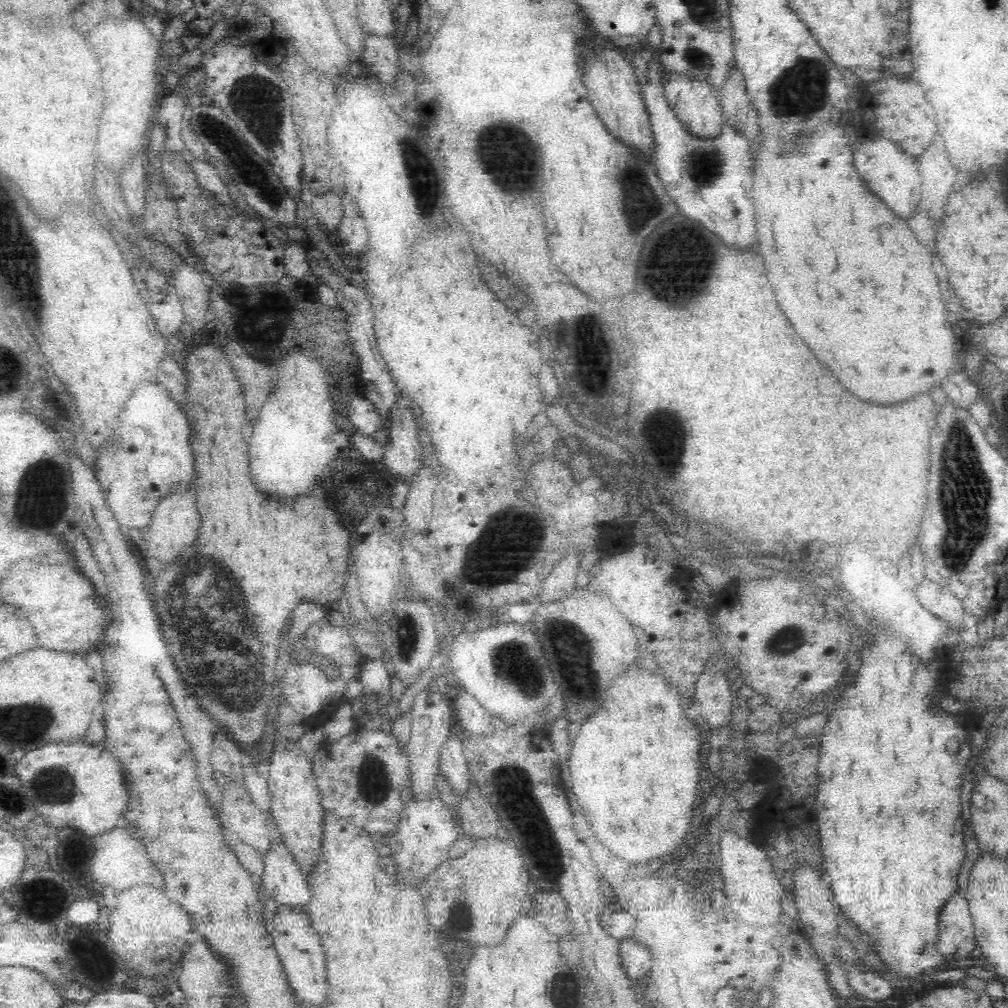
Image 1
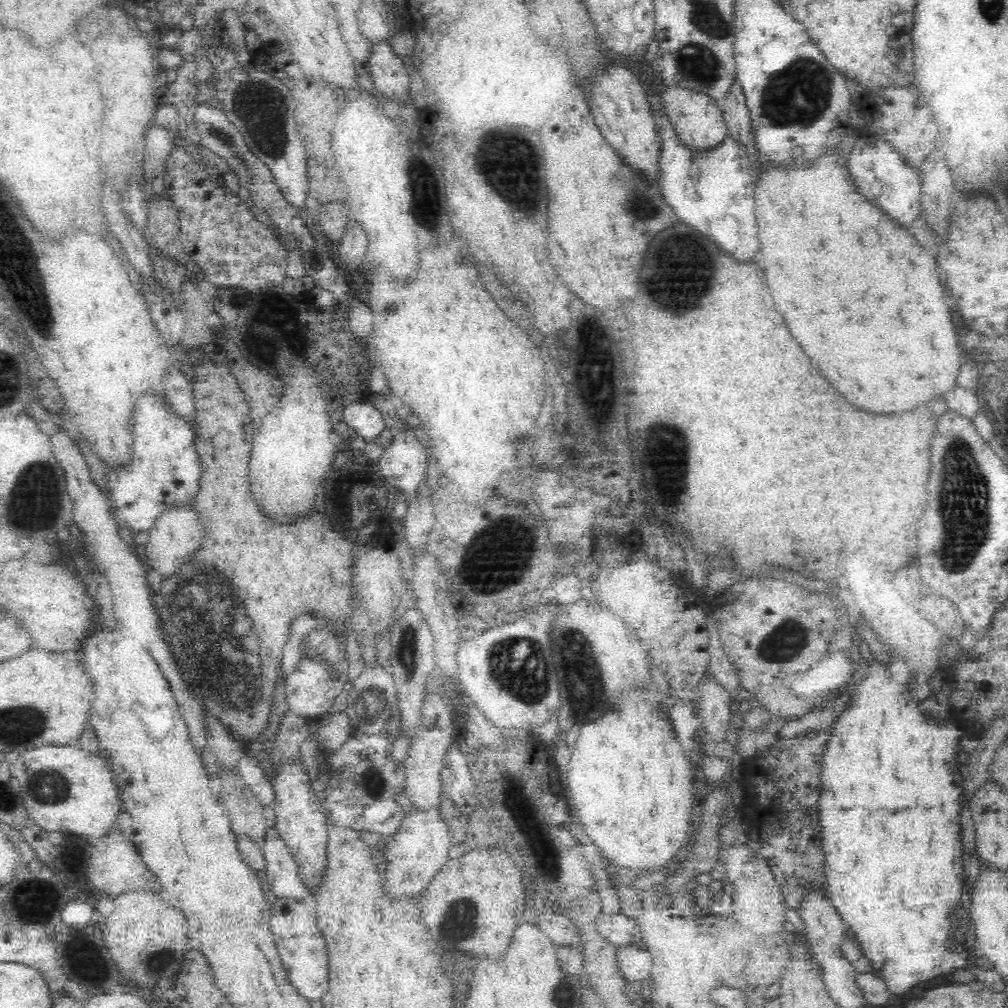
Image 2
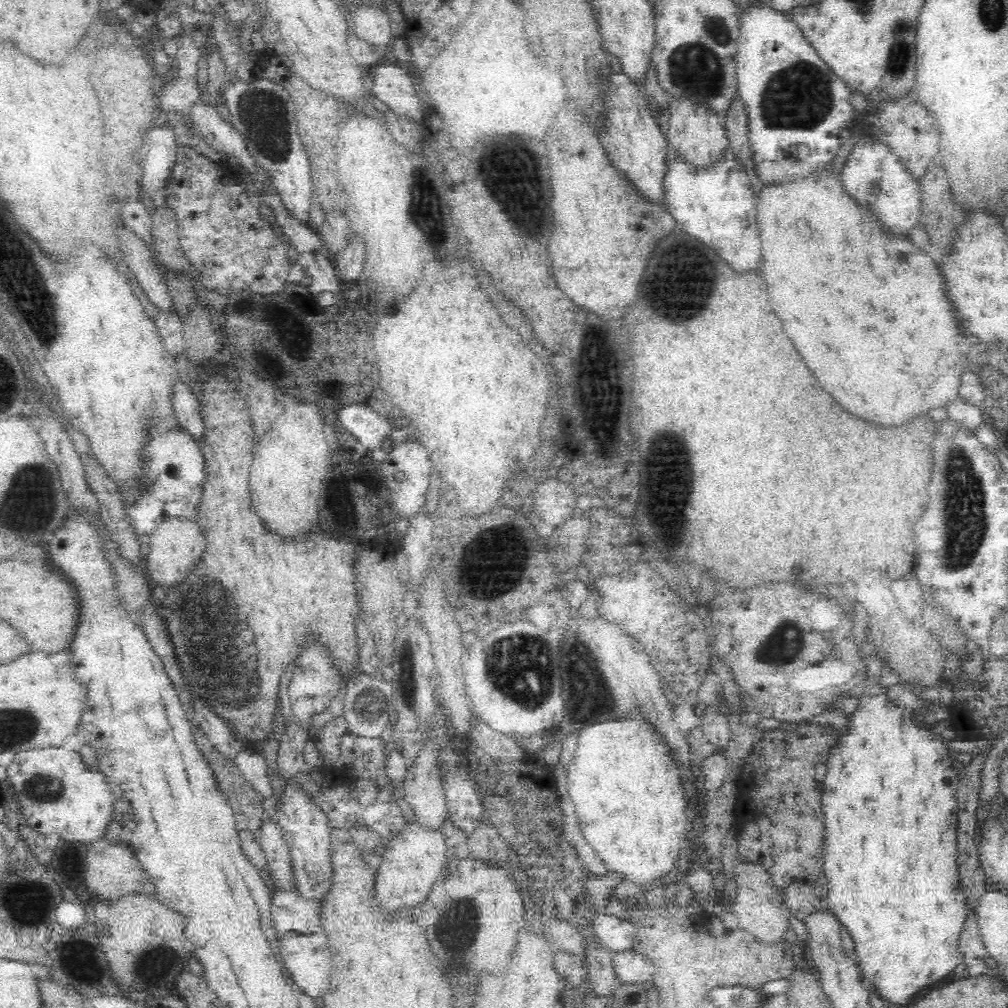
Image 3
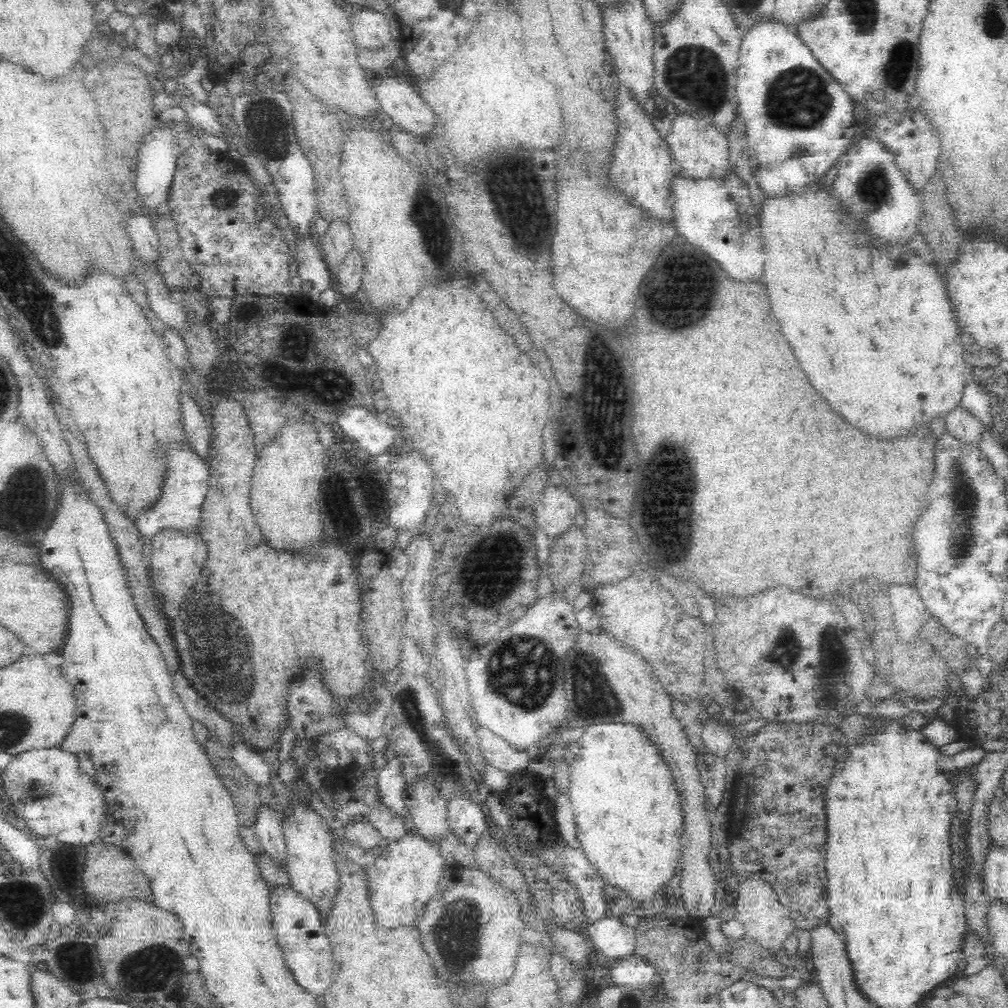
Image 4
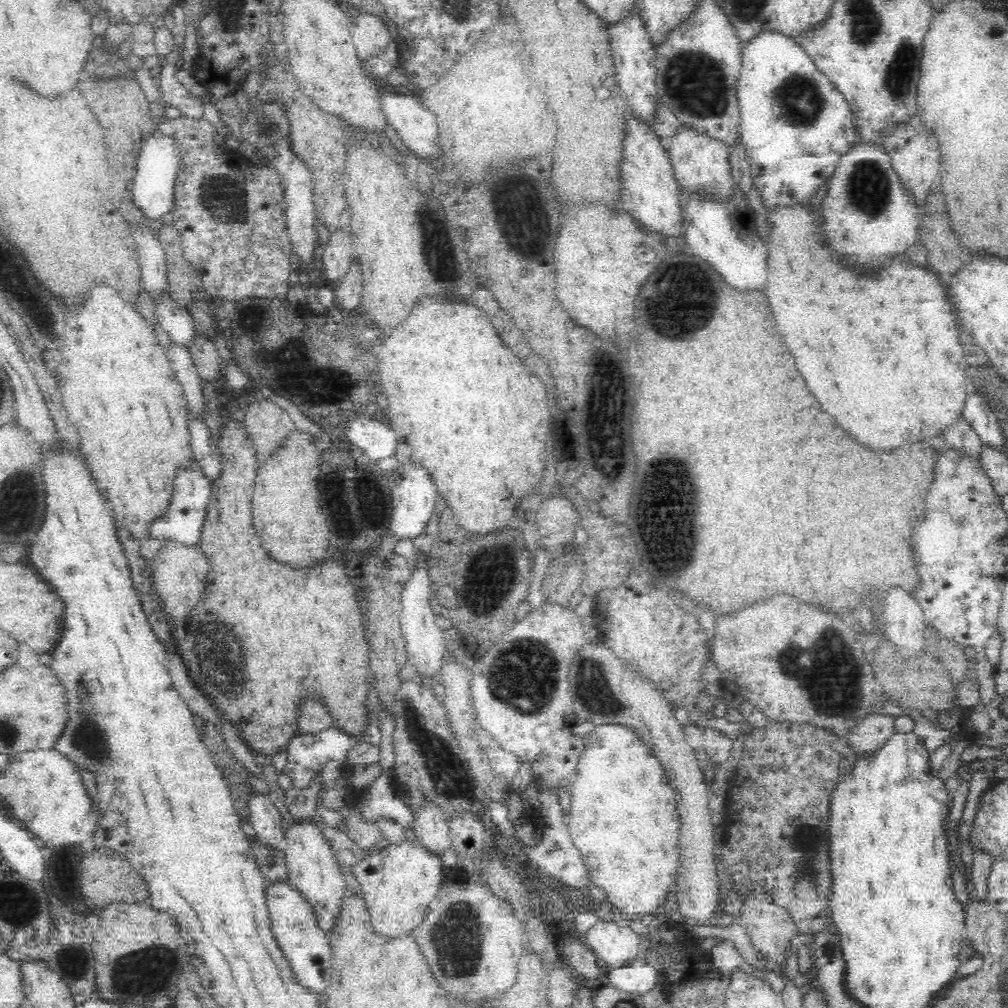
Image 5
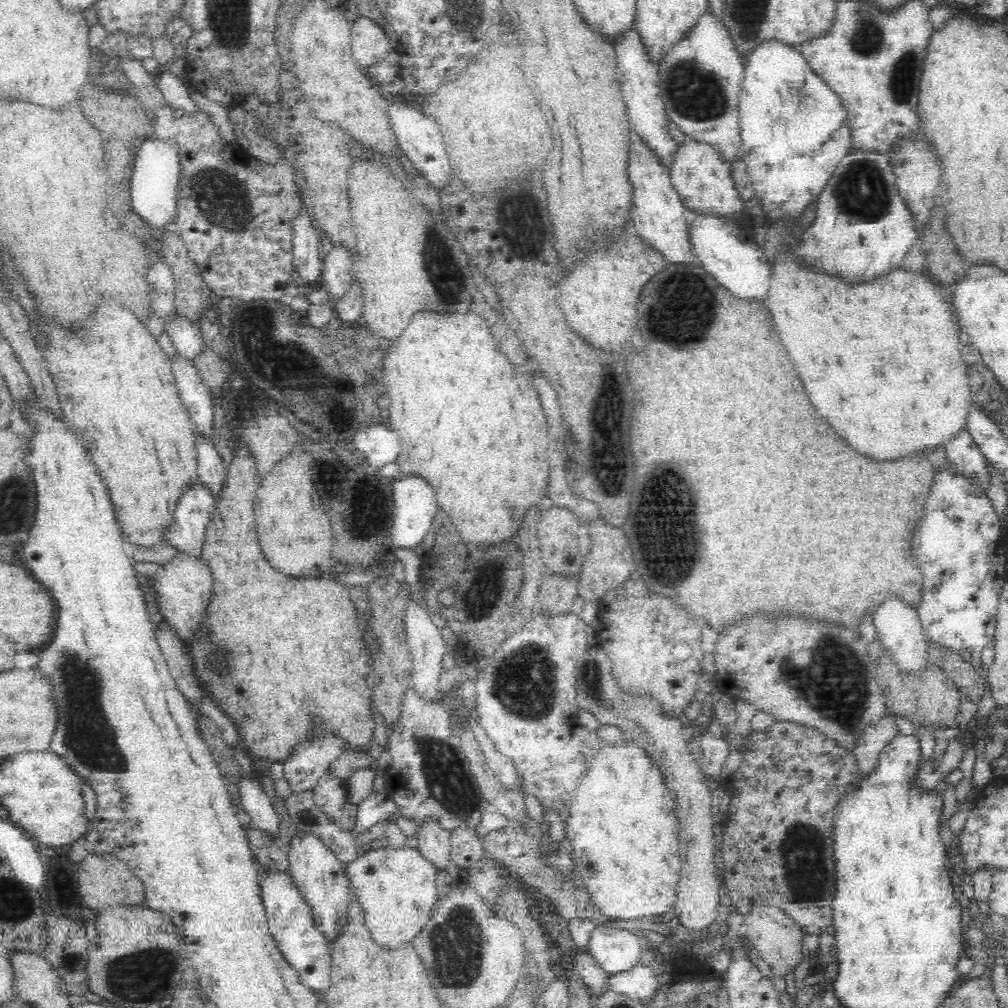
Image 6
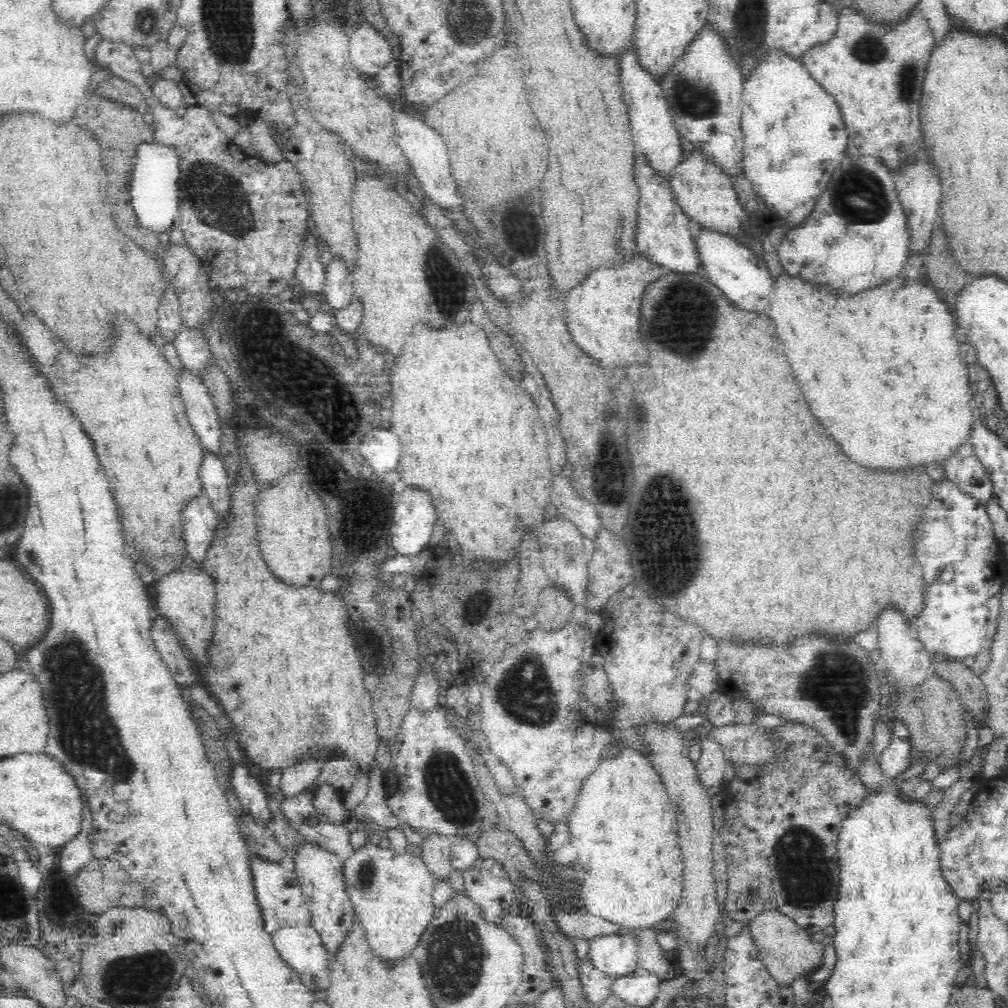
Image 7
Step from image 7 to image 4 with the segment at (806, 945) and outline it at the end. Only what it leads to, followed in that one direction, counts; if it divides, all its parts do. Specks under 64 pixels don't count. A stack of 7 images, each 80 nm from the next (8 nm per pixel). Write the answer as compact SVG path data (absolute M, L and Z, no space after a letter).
M758 873L746 874L746 877L739 879L738 902L734 910L735 918L744 925L745 934L770 952L778 952L786 938L793 934L795 923L790 911L778 899L774 887Z

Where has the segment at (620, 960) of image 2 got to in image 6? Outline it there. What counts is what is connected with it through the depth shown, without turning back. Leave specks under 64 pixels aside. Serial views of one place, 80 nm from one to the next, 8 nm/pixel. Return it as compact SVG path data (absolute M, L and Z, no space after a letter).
M638 963L631 969L608 975L607 987L619 994L645 1001L654 998L660 983L661 978L652 967Z

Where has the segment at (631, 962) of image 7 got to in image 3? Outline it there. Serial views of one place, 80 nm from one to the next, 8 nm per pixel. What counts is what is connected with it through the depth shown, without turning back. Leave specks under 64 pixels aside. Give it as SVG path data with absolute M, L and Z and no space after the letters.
M611 911L595 915L593 929L600 942L612 952L628 950L634 944L636 927Z

